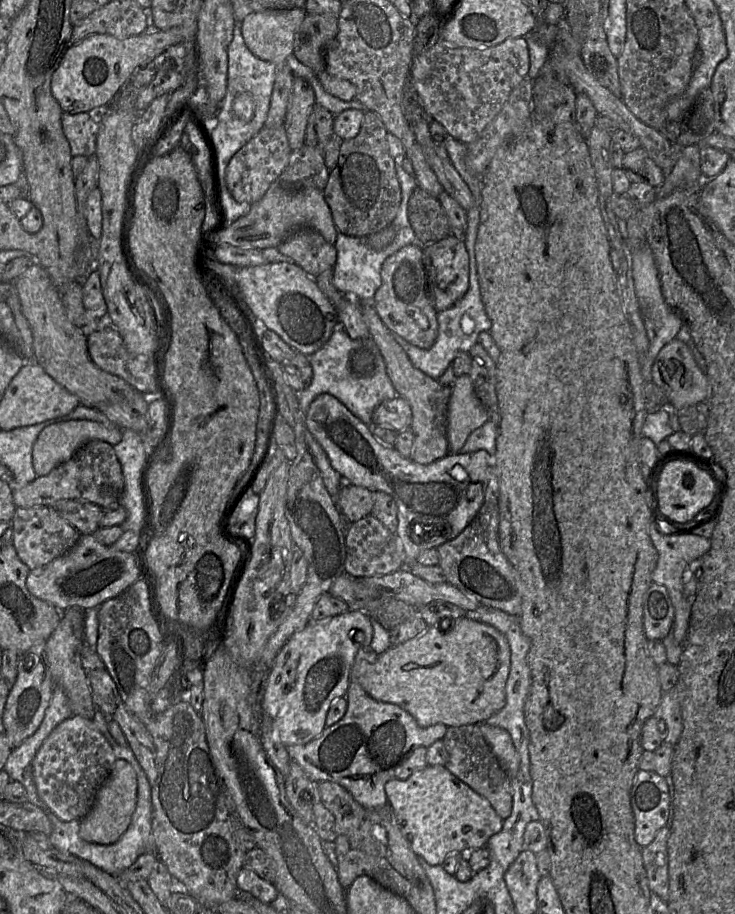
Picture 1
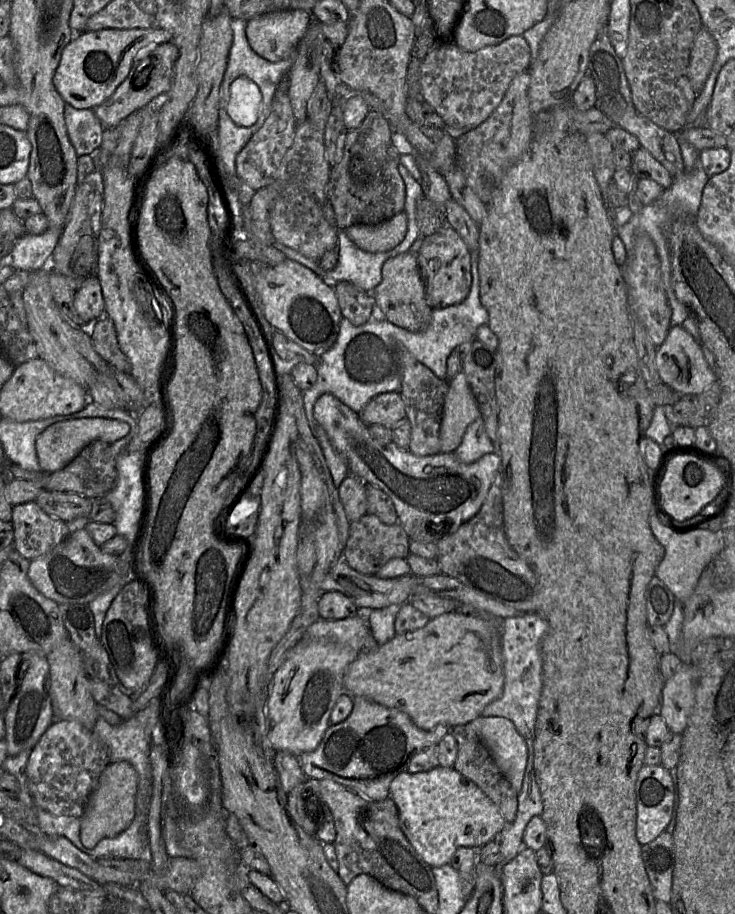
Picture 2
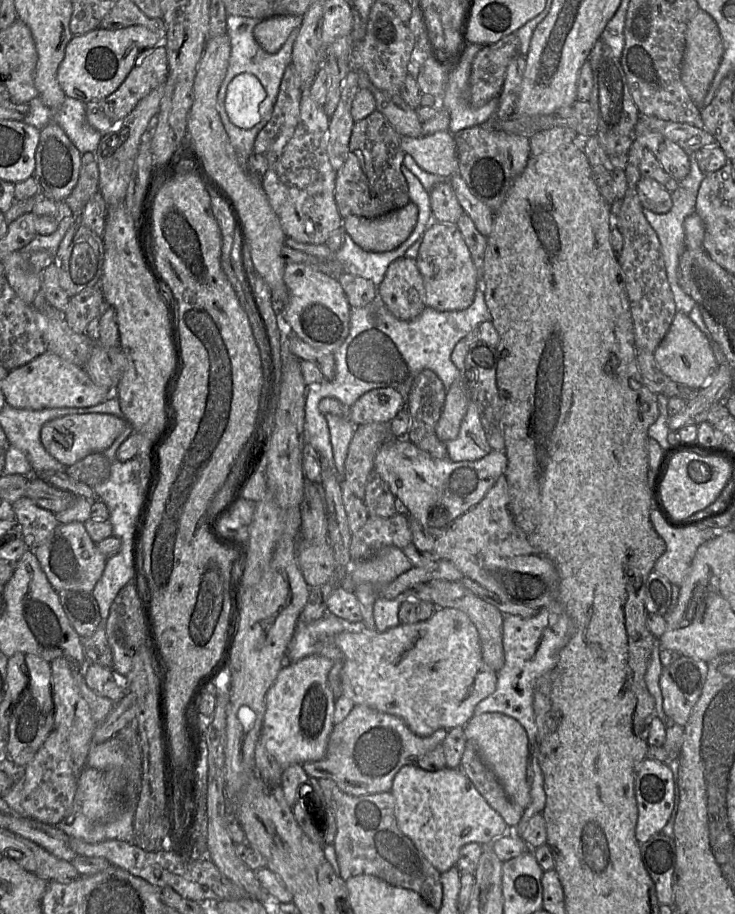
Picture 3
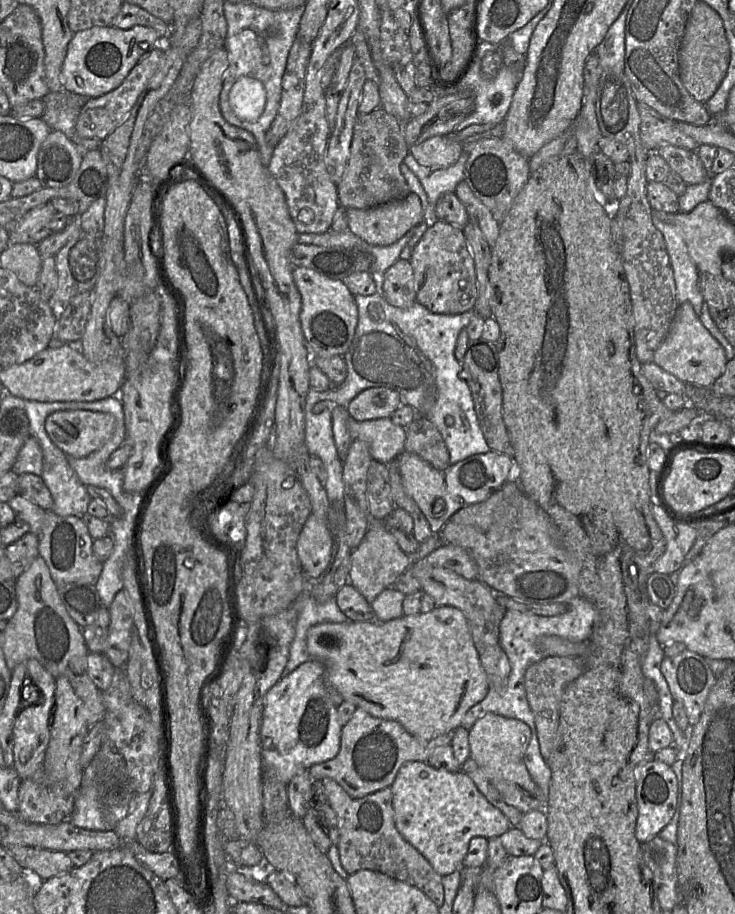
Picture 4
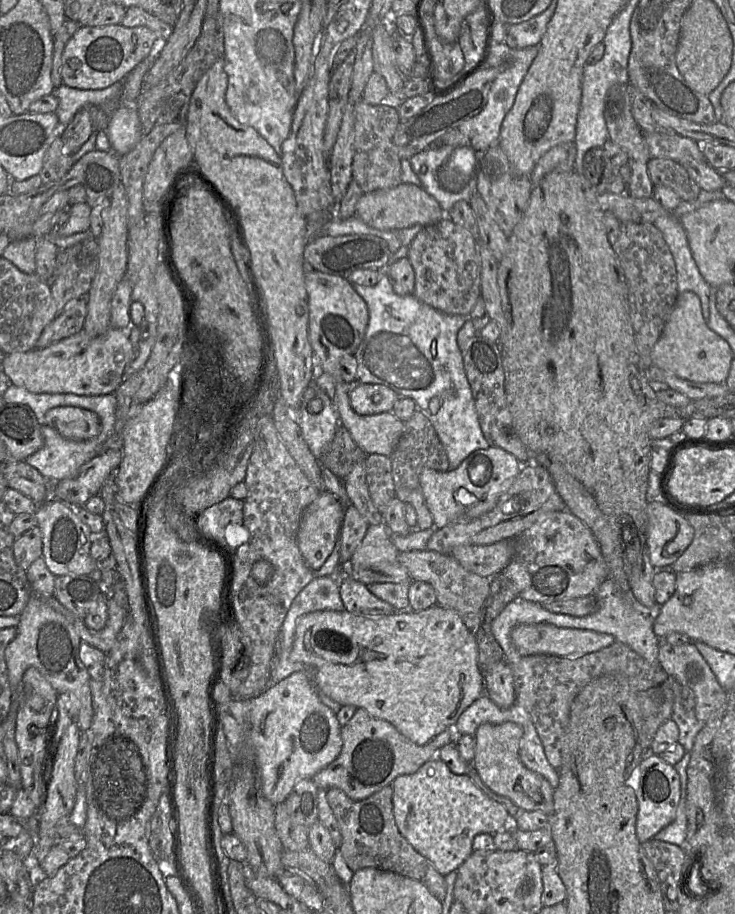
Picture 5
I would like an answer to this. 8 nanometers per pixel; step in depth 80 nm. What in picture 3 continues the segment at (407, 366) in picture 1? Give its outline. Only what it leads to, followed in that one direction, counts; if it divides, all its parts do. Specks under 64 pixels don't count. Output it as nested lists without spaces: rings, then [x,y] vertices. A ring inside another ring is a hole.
[[[424,369],[416,376],[406,398],[406,409],[411,416],[407,434],[410,442],[417,445],[425,437],[436,433],[446,393],[442,381],[432,370]]]

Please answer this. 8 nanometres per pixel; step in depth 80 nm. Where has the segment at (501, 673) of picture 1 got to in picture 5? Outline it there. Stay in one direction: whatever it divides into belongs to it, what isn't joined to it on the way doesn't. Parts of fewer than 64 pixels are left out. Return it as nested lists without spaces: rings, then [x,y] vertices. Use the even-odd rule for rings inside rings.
[[[435,605],[422,611],[400,611],[381,617],[366,617],[344,611],[315,611],[299,618],[290,659],[306,665],[312,683],[319,692],[324,693],[341,706],[353,705],[366,710],[375,718],[390,722],[402,735],[417,745],[425,745],[447,729],[452,729],[463,711],[477,700],[485,691],[483,674],[478,665],[478,646],[475,634],[467,628],[461,616],[454,610]]]

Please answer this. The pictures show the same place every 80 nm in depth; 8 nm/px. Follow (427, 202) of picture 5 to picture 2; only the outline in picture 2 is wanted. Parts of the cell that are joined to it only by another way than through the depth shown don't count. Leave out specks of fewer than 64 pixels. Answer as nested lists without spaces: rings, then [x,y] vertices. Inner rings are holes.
[[[401,211],[392,218],[376,225],[354,224],[345,230],[346,235],[361,250],[371,253],[386,252],[402,242],[407,232],[407,215]]]

